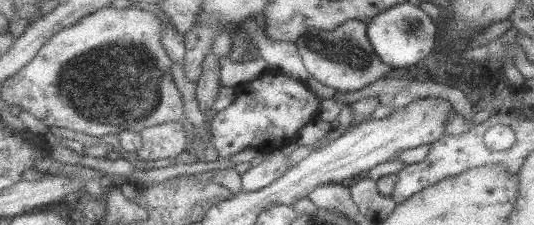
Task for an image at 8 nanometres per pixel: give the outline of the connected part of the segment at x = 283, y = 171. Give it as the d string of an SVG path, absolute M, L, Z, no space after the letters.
M282 149L269 151L272 154L270 160L266 160L261 166L253 167L242 176L244 191L256 192L270 186L273 182L285 176L294 166L288 164L288 157Z

